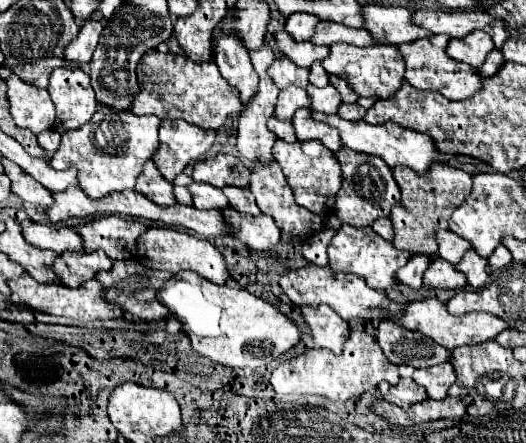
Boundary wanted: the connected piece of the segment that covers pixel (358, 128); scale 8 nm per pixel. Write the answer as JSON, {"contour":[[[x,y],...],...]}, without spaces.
{"contour":[[[313,111],[311,117],[319,123],[327,123],[329,127],[335,127],[341,135],[341,143],[343,147],[349,147],[353,151],[359,153],[371,153],[371,155],[379,155],[389,167],[393,165],[407,165],[413,171],[419,173],[427,173],[431,163],[439,163],[441,161],[441,153],[435,149],[435,143],[431,141],[431,137],[415,133],[411,129],[405,129],[397,123],[383,123],[383,125],[369,125],[365,121],[345,121],[339,115],[323,115],[319,111]]]}

